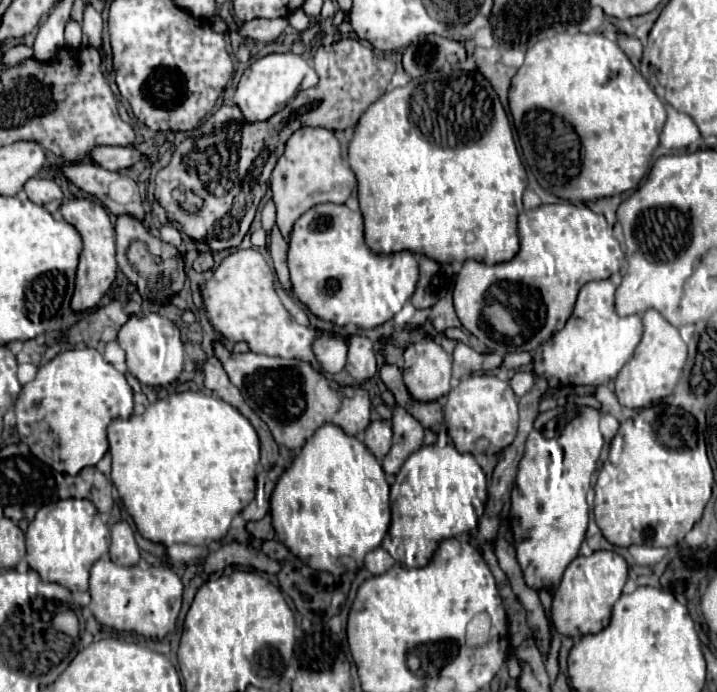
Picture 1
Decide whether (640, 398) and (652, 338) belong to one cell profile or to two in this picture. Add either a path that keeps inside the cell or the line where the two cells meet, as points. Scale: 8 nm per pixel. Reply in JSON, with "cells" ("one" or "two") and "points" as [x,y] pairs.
{"cells":"one","points":[[635,368]]}

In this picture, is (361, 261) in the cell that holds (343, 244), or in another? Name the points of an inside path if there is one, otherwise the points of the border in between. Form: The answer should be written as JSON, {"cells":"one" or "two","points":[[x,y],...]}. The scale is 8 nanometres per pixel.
{"cells":"one","points":[[352,253]]}

